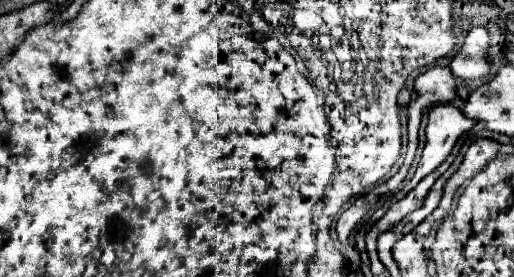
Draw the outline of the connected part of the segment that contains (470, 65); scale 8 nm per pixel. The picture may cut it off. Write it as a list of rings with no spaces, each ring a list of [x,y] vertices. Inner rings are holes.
[[[472,28],[466,36],[464,46],[458,50],[458,54],[450,64],[452,74],[462,80],[486,78],[490,72],[488,46],[490,46],[490,36],[486,28]]]

